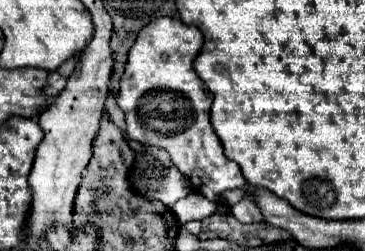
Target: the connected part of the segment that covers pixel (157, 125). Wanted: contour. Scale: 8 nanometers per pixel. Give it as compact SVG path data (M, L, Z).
M157 18L155 22L149 22L143 30L139 30L139 38L135 38L129 50L125 72L119 82L117 104L125 114L127 136L131 140L167 150L175 168L191 182L193 192L203 194L211 202L219 202L227 190L243 188L245 178L239 166L223 154L219 136L215 134L209 122L209 106L213 102L213 94L205 90L203 80L193 70L193 60L199 54L201 44L203 44L201 30L195 26L187 26L177 18Z

